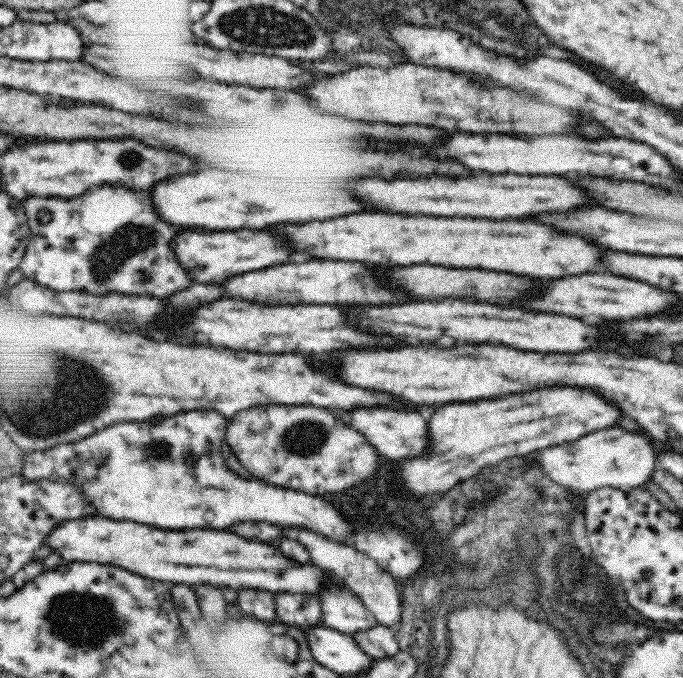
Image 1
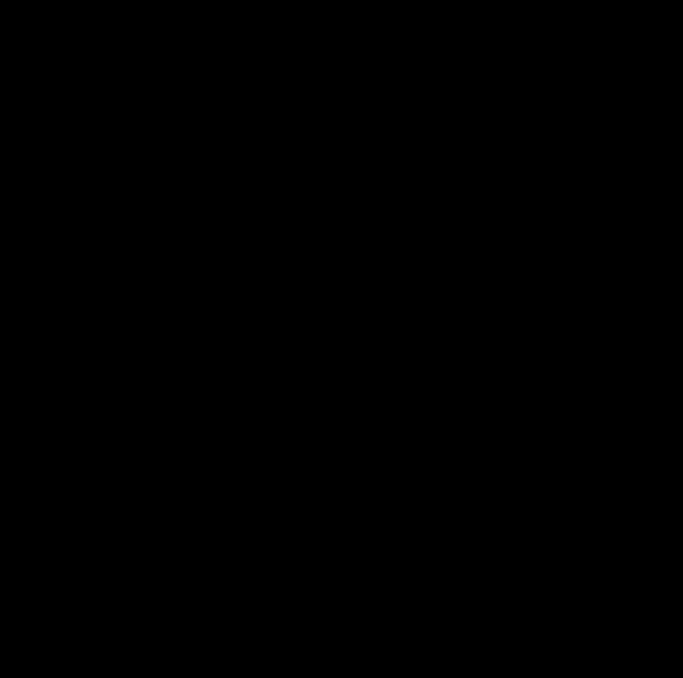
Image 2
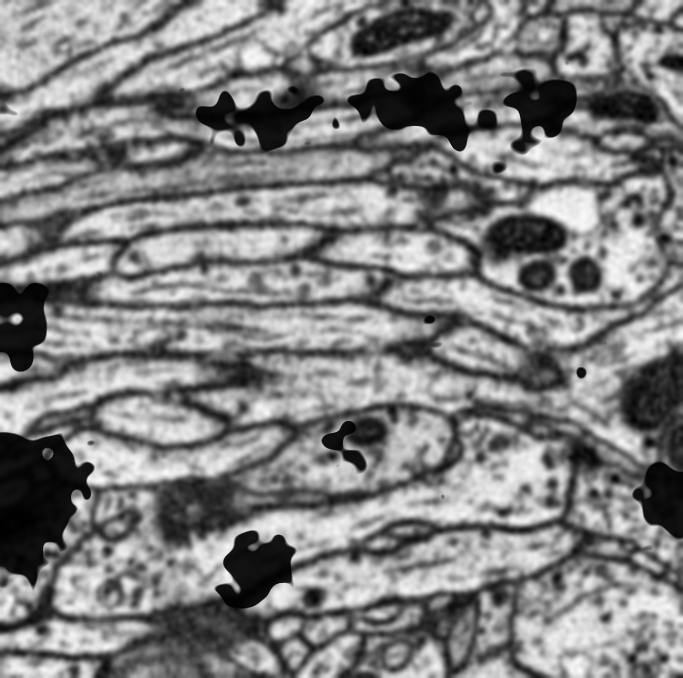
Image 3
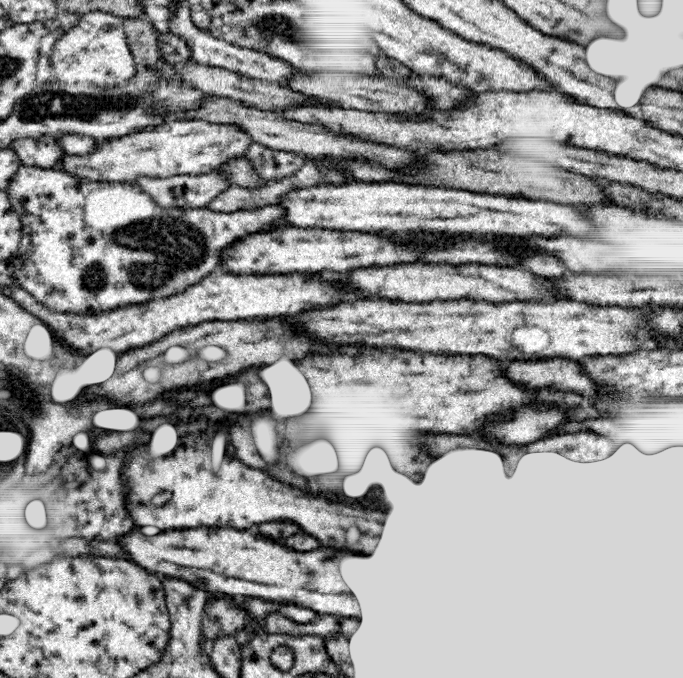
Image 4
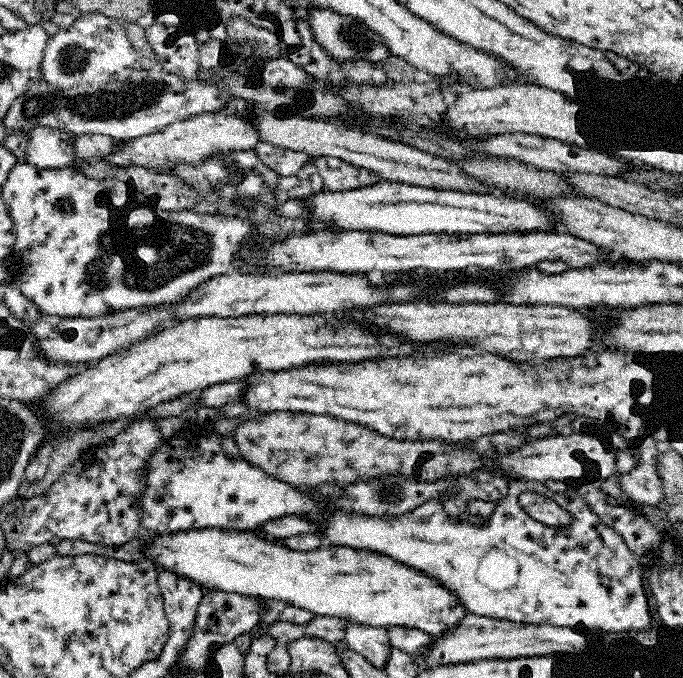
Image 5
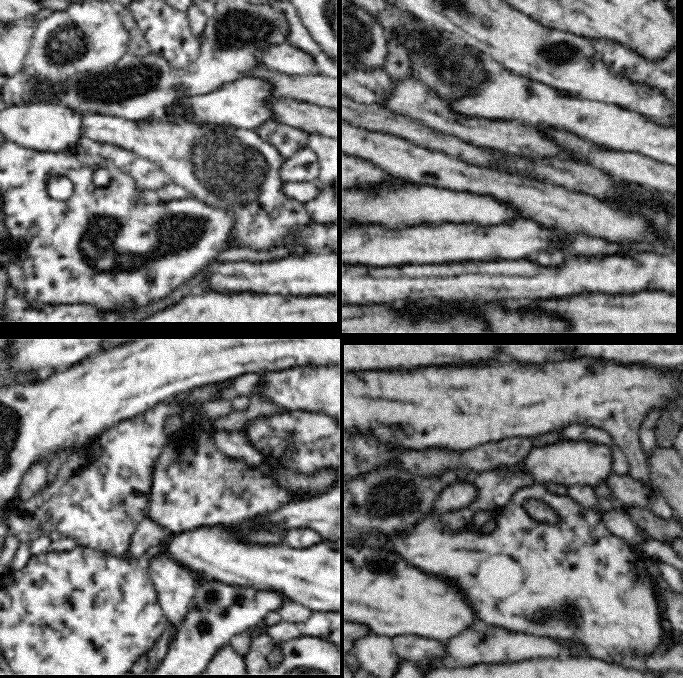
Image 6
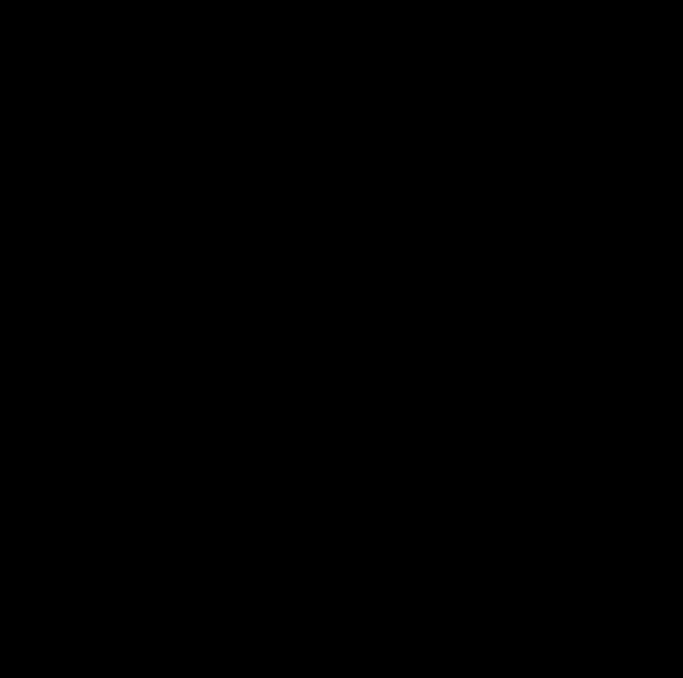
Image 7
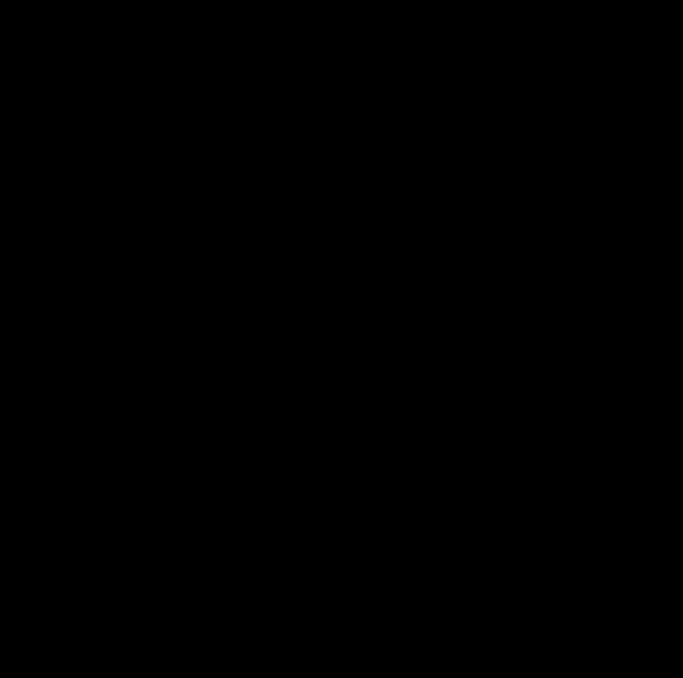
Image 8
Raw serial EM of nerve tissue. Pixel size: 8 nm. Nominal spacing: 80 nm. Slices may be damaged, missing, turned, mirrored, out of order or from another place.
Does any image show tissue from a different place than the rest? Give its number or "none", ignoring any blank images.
none

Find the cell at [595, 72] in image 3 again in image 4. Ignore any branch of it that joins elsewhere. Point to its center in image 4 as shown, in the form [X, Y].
[97, 52]

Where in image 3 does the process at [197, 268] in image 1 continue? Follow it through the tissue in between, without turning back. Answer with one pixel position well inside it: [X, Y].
[417, 250]

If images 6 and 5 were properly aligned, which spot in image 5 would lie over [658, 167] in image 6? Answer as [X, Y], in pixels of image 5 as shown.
[665, 174]

